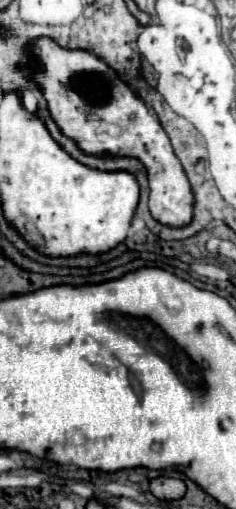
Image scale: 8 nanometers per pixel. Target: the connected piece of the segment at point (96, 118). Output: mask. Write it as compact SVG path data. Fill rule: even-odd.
M36 38L26 46L26 54L34 58L34 66L26 64L22 66L24 74L36 84L38 90L42 90L46 102L48 102L48 112L56 126L66 134L70 140L76 142L76 146L84 154L92 154L98 158L120 158L120 156L132 156L138 158L146 172L148 172L148 182L150 182L150 212L152 218L158 220L164 226L172 228L184 228L192 222L194 218L194 196L192 196L192 186L186 178L186 172L178 160L178 156L172 150L170 138L164 132L158 116L144 104L144 100L132 90L130 84L124 82L124 78L110 68L104 60L100 60L96 54L88 50L66 50L60 44L56 44L52 38Z

